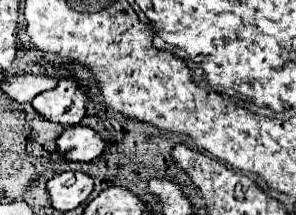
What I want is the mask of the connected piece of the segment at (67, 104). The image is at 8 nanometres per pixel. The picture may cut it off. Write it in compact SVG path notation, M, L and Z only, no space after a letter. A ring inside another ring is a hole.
M76 74L64 76L54 90L38 94L32 106L46 120L60 122L66 126L78 124L86 114L88 92Z

